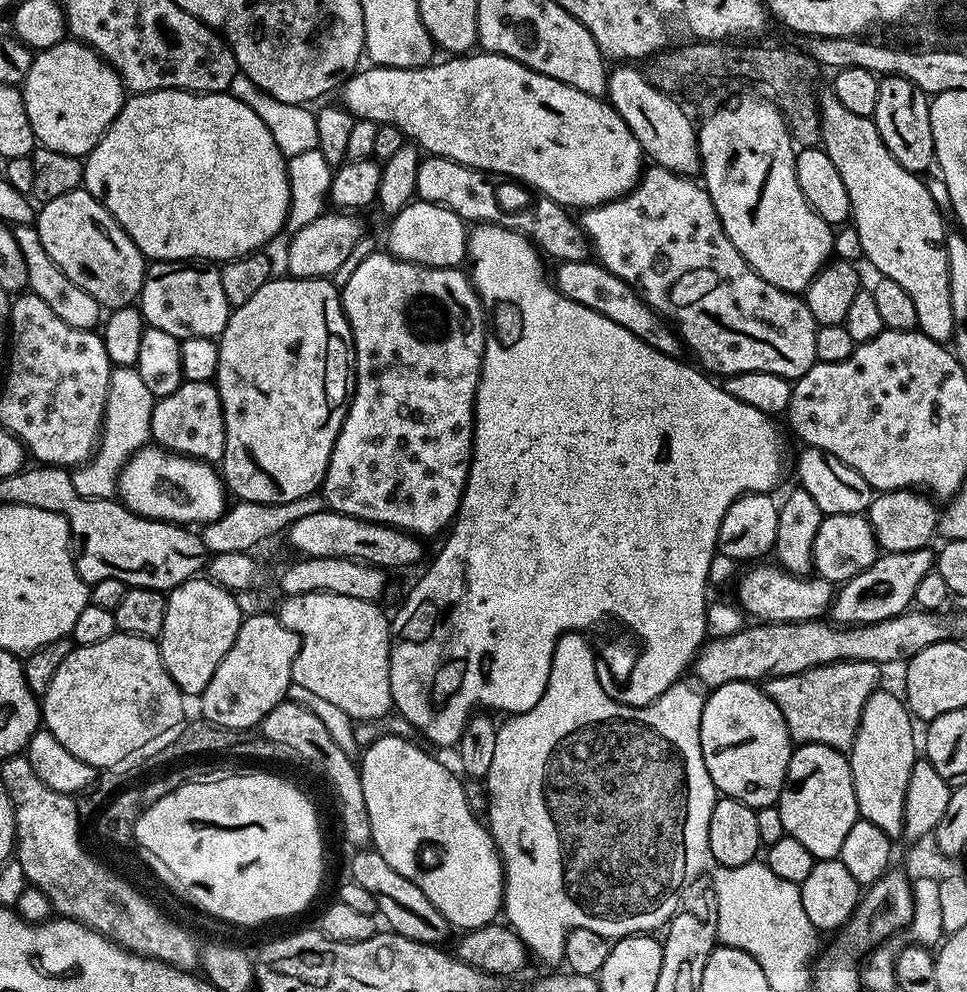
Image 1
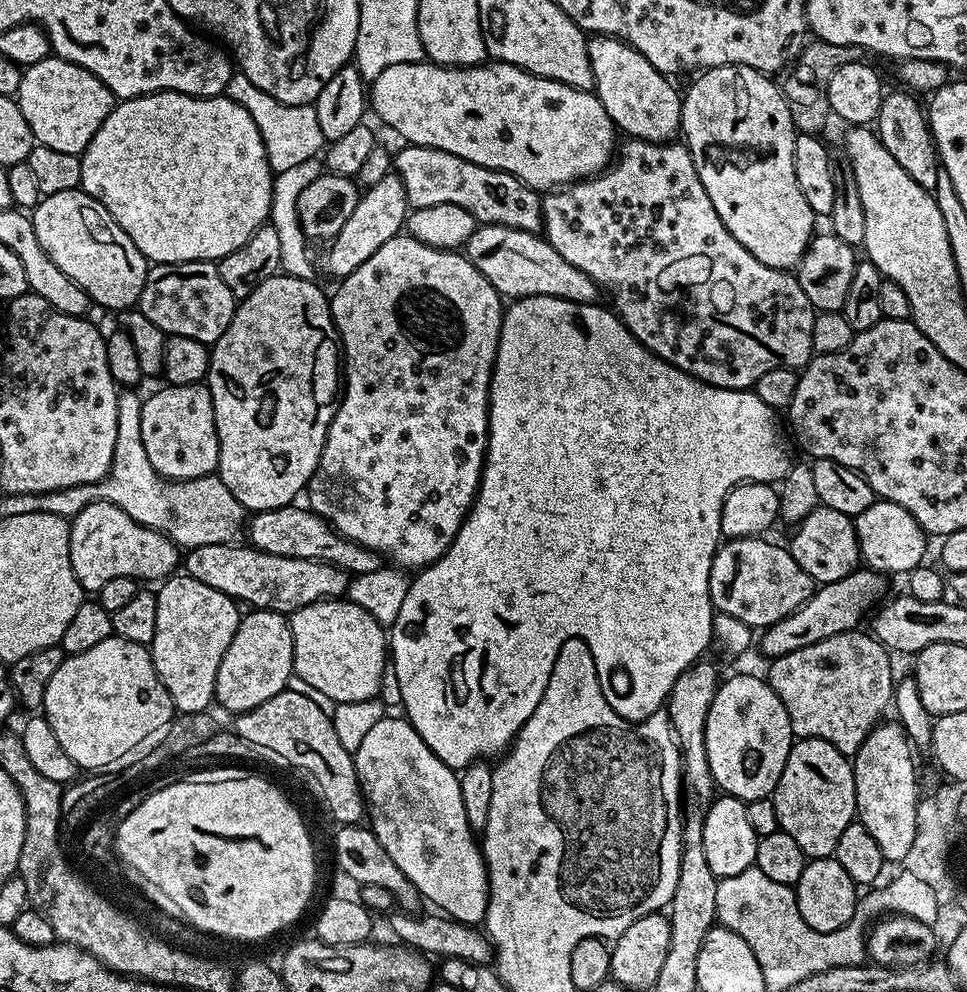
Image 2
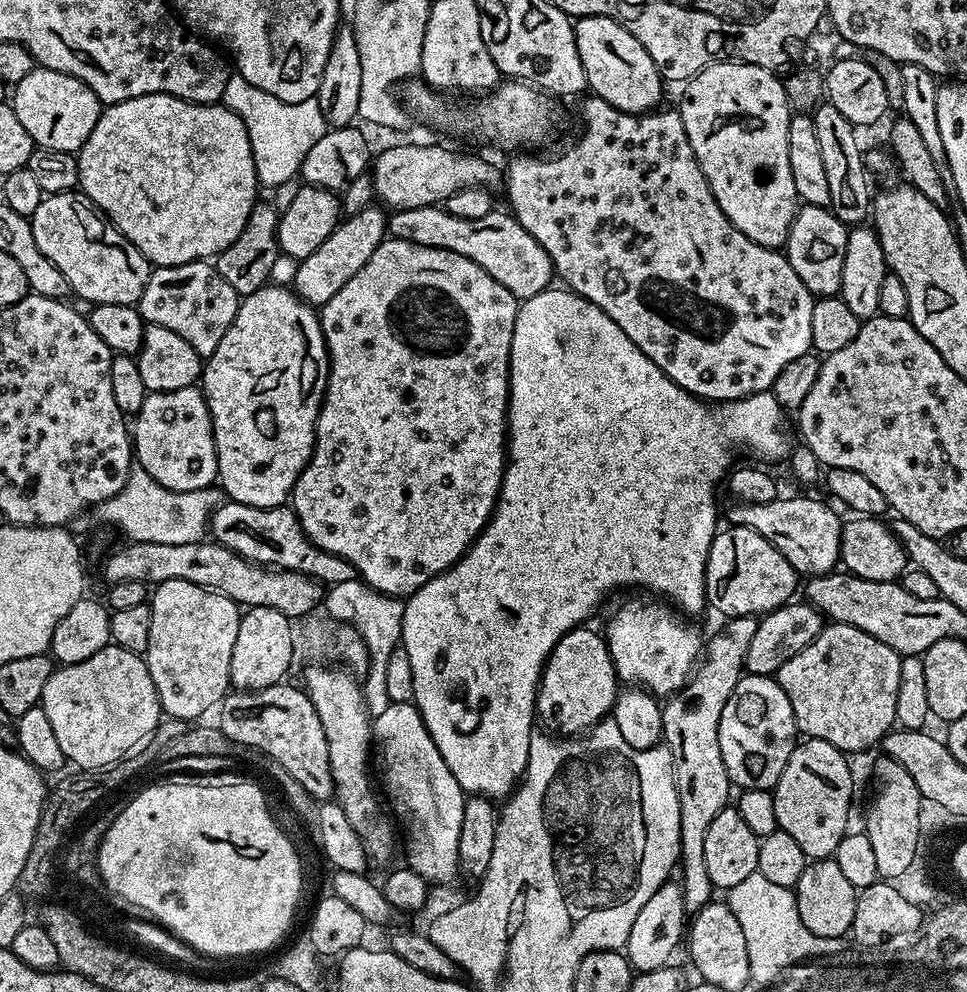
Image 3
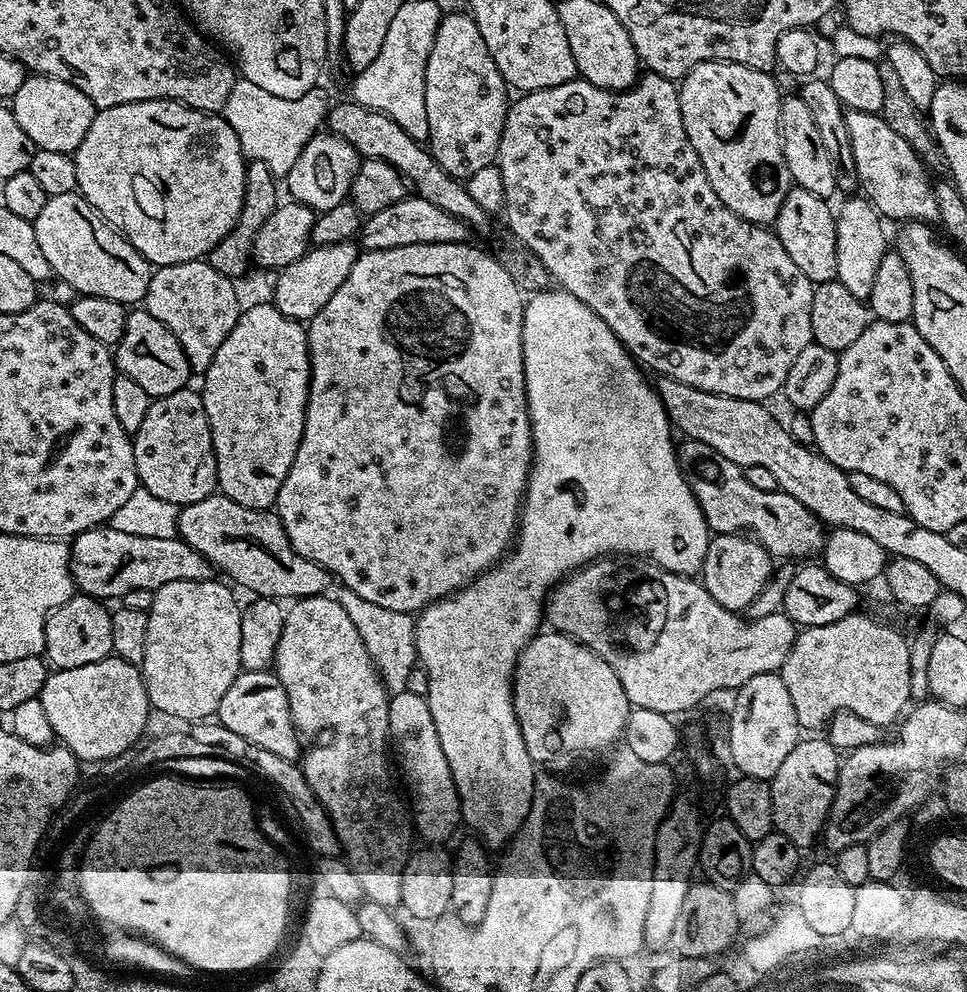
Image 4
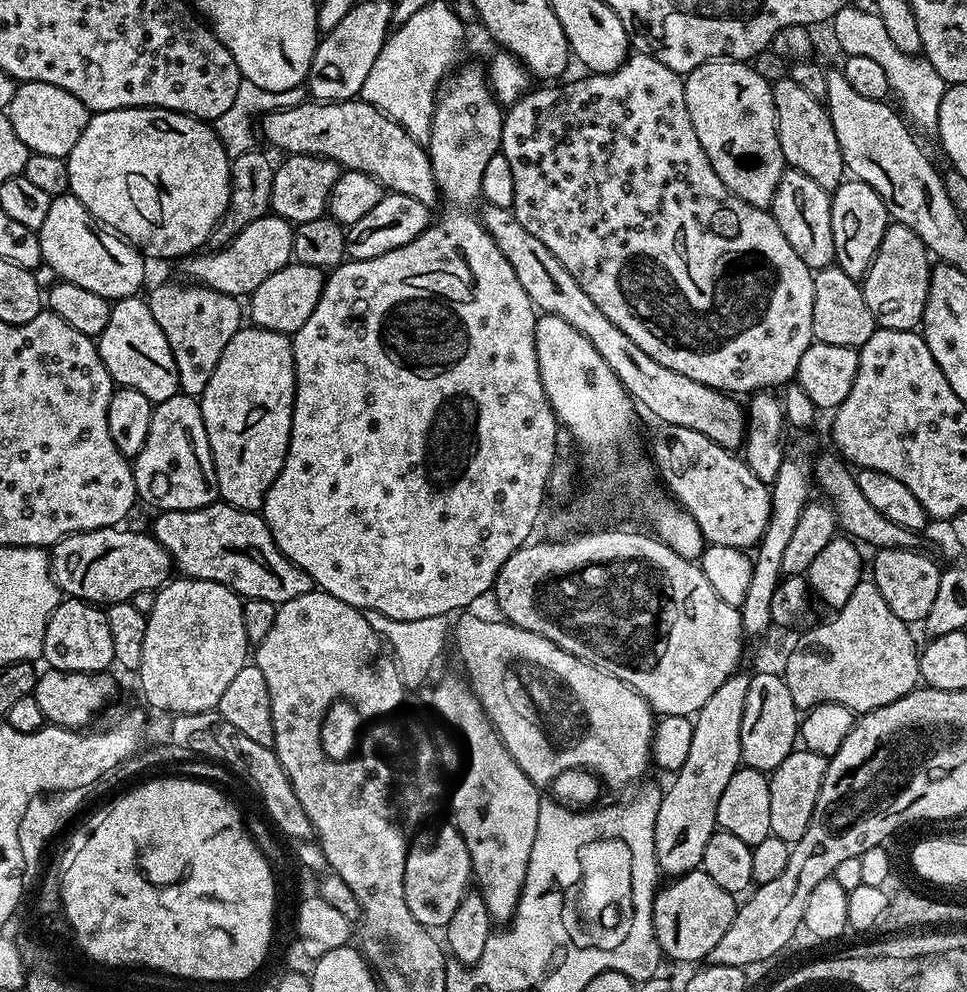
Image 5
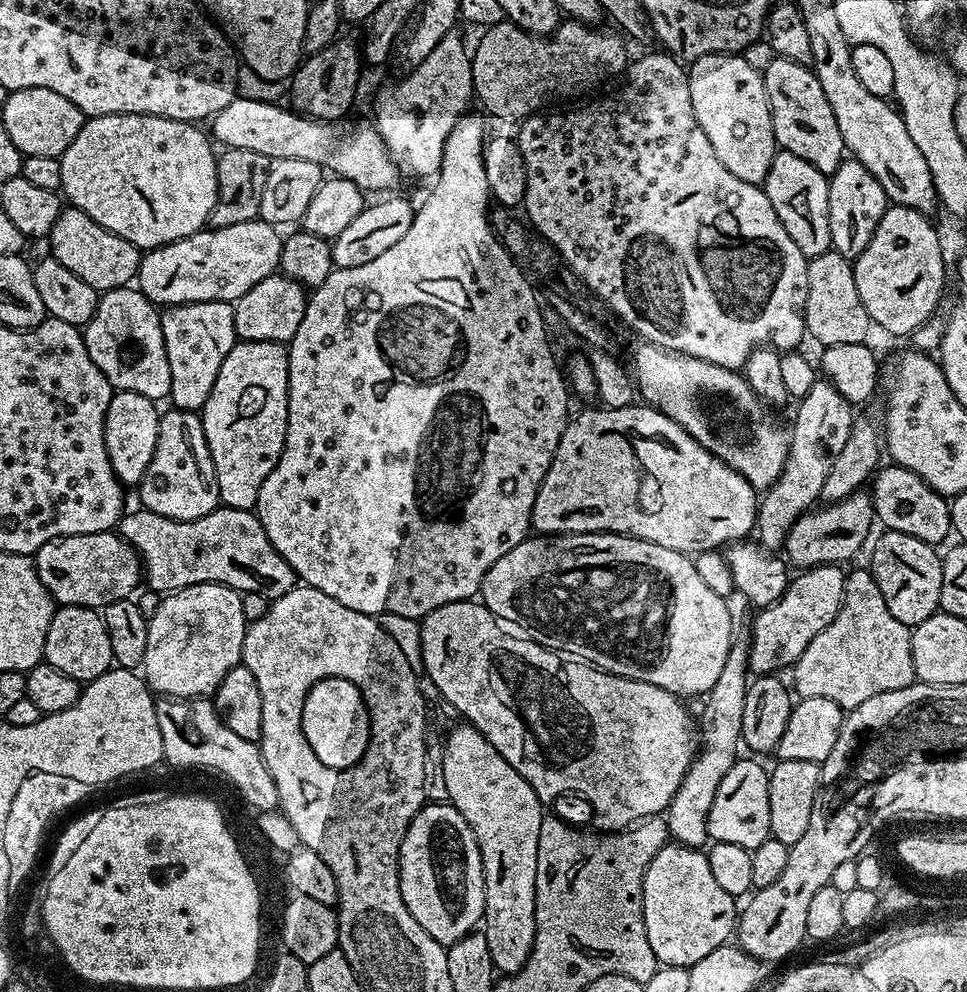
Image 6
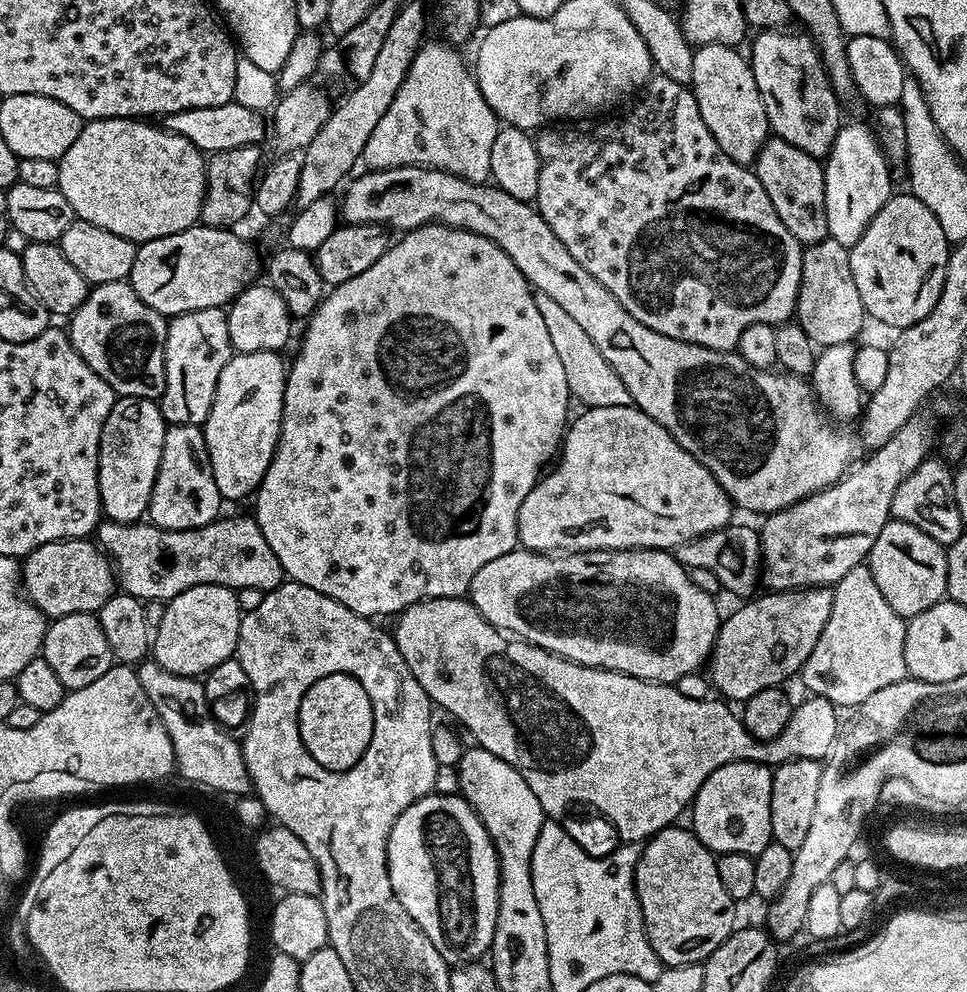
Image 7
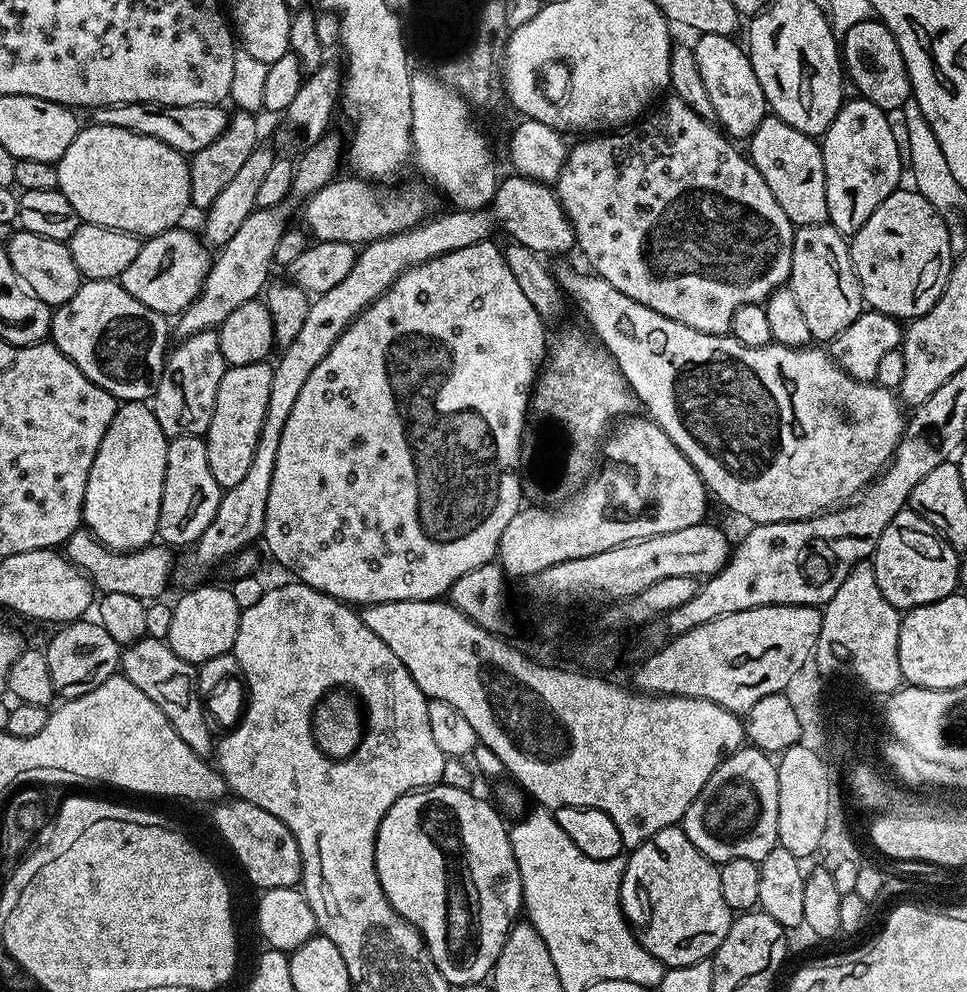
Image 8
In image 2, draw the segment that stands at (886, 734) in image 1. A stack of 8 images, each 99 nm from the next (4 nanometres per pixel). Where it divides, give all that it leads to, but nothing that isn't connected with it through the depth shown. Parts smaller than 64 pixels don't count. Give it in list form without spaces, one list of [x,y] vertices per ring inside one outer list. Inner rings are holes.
[[[882,722],[863,740],[852,758],[857,821],[866,826],[887,863],[903,863],[916,836],[918,778],[914,752],[901,724]]]

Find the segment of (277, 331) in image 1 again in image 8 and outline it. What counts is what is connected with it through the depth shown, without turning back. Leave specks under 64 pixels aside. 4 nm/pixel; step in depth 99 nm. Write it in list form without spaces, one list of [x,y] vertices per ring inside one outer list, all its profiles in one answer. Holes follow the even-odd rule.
[[[267,363],[225,367],[224,377],[218,386],[216,409],[206,433],[210,474],[221,490],[238,486],[250,462],[254,462],[254,450],[258,446],[258,434],[266,418],[266,402],[270,402],[272,368]]]

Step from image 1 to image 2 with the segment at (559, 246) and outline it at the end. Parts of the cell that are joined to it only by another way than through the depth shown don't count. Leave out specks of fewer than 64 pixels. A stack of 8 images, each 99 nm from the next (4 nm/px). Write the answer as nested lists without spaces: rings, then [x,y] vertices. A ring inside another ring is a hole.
[[[408,144],[394,156],[394,171],[406,186],[406,198],[412,208],[453,204],[470,210],[480,224],[510,226],[518,230],[539,233],[544,227],[542,196],[535,188],[527,188],[509,172],[478,166],[450,154],[446,150],[434,150],[430,146]]]

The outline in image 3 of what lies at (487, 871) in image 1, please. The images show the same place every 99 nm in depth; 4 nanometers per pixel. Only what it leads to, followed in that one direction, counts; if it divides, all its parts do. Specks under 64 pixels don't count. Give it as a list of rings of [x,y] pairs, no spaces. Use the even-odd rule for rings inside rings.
[[[411,702],[389,704],[382,714],[372,720],[372,743],[375,751],[380,751],[380,764],[384,767],[383,791],[386,796],[388,791],[387,799],[390,801],[391,811],[395,819],[399,823],[401,820],[408,831],[407,867],[414,869],[429,885],[450,883],[452,872],[460,872],[458,833],[462,831],[462,810],[466,793],[458,786],[454,774],[450,774],[450,766],[442,762],[442,754],[438,754],[438,746],[434,746],[434,738],[430,738],[416,705]]]

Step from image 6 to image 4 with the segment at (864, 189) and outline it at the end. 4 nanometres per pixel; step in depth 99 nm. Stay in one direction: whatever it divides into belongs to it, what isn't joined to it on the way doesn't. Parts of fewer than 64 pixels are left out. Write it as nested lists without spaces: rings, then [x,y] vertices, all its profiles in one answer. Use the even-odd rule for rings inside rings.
[[[848,198],[841,208],[835,213],[836,217],[836,253],[838,254],[838,266],[836,267],[836,279],[842,286],[846,286],[846,290],[850,290],[850,294],[854,294],[854,298],[867,302],[870,298],[870,290],[874,290],[874,278],[878,274],[878,265],[882,262],[884,253],[889,251],[890,240],[884,237],[885,221],[882,219],[876,208],[866,198],[860,200],[852,200],[856,198]]]

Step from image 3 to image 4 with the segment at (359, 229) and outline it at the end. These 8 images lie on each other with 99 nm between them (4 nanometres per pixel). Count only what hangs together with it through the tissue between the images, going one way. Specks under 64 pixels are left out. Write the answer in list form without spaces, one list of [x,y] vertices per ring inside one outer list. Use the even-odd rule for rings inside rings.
[[[352,240],[346,242],[334,242],[330,246],[317,244],[309,247],[298,262],[290,262],[290,266],[278,271],[278,286],[274,286],[274,298],[272,303],[286,318],[307,322],[312,320],[334,298],[338,286],[346,282],[350,270],[354,270],[354,262],[358,255],[358,248]]]

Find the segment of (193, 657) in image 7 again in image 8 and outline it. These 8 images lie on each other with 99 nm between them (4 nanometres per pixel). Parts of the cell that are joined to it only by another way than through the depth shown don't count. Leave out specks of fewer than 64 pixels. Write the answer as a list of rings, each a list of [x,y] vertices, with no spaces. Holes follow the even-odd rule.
[[[203,584],[189,587],[185,591],[188,593],[180,601],[172,604],[170,632],[166,641],[170,650],[178,654],[178,658],[190,662],[193,666],[202,665],[210,658],[231,653],[242,611],[238,602],[234,602],[231,587],[219,588],[216,584]]]

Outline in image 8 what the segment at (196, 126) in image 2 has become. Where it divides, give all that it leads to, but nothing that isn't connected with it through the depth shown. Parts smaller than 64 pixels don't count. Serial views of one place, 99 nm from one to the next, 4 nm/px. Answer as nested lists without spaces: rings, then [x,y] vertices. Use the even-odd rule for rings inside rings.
[[[89,123],[87,126],[81,127],[80,133],[74,138],[74,142],[70,142],[66,154],[62,154],[62,158],[56,164],[58,182],[60,183],[58,190],[68,199],[70,206],[74,206],[74,210],[80,215],[81,221],[85,224],[97,224],[98,226],[106,226],[114,230],[133,232],[135,236],[141,238],[157,236],[166,230],[177,227],[183,221],[180,219],[183,218],[184,211],[189,211],[192,199],[190,198],[190,170],[188,169],[188,162],[189,157],[185,153],[166,146],[166,142],[158,142],[158,138],[146,138],[142,134],[134,134],[130,130],[118,130],[118,126],[98,126],[97,124]]]

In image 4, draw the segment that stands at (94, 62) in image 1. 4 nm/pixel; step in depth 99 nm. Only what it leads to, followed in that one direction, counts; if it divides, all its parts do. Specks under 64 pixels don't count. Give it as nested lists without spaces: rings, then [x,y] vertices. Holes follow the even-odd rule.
[[[39,74],[29,75],[28,80],[22,82],[18,94],[10,98],[10,107],[14,118],[18,118],[18,126],[30,134],[36,148],[70,153],[75,153],[82,138],[86,138],[86,130],[90,130],[98,111],[78,86]]]

